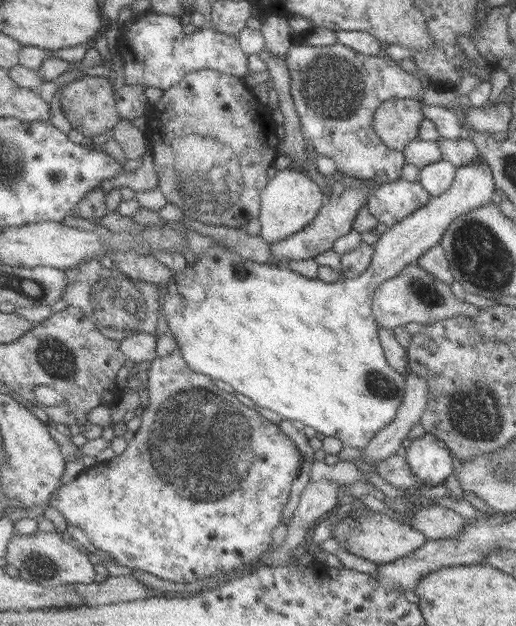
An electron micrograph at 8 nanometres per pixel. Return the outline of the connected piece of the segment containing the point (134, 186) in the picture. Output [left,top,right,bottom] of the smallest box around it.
[103,152,157,192]

